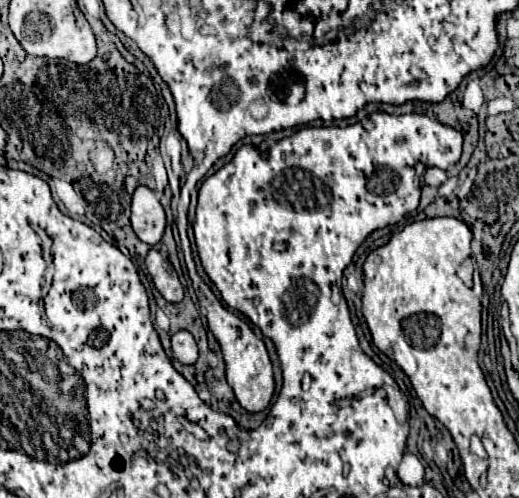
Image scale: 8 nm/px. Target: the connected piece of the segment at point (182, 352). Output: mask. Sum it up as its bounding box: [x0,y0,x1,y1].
[171,330,199,364]

